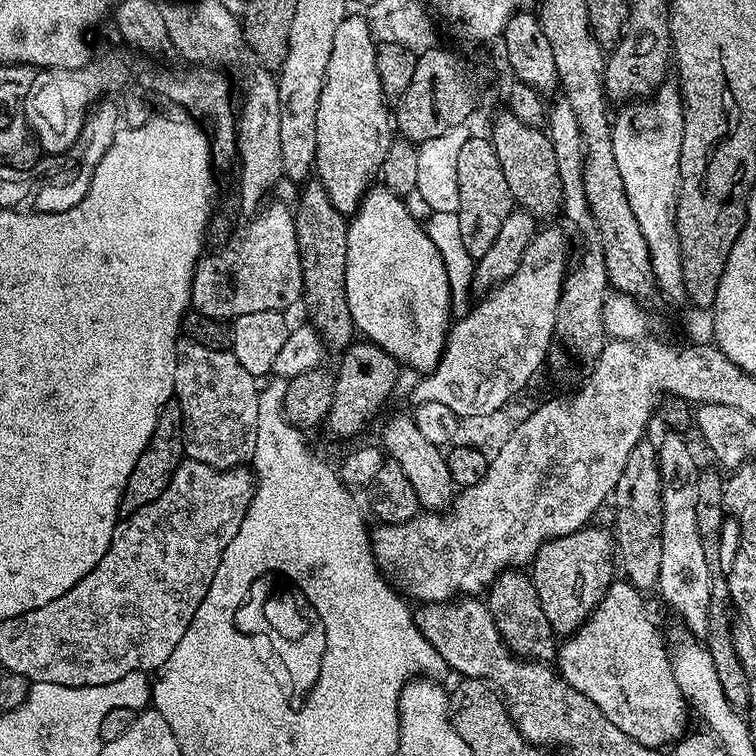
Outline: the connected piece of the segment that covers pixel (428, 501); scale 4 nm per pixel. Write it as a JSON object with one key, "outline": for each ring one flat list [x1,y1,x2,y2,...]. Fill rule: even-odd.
{"outline":[[411,415,390,417,380,432,380,440,387,459,402,466,402,474,406,474,406,482,410,482,416,503,421,509,444,510,451,505,454,485,450,478,447,455,442,451,441,445,430,442,421,435]]}

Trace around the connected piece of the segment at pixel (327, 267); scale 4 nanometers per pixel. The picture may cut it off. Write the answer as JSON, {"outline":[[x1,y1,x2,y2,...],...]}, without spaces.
{"outline":[[309,179,301,188,304,189,300,192,300,201,294,204,294,215,304,283,302,305,308,311,307,319,312,327,320,333,325,349,329,353,340,354,354,340,352,315,346,302,348,220,334,210,334,204,318,179]]}

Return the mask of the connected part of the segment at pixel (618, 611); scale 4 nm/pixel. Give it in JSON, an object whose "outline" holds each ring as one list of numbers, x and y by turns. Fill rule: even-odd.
{"outline":[[614,582,605,592,602,602,590,614,590,618,577,632,572,633,559,645,554,661,560,676,578,694,586,694,622,734,634,738,634,742,645,744,647,748,663,749,663,744,671,745,685,735,684,723,690,716,690,708,684,694,672,673,669,645,664,645,654,621,648,617,641,589,627,582]]}

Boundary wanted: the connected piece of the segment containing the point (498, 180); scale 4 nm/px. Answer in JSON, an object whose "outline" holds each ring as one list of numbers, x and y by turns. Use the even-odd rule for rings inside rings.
{"outline":[[472,134,469,140,463,143,458,157,458,208,456,214,459,221,459,231,462,234,463,245,469,254,479,258,483,254,486,242,491,242,502,226,506,210,513,207,514,201,510,194,510,186,506,186,506,174,502,174,502,166,498,162,498,154,494,150,491,139]]}

